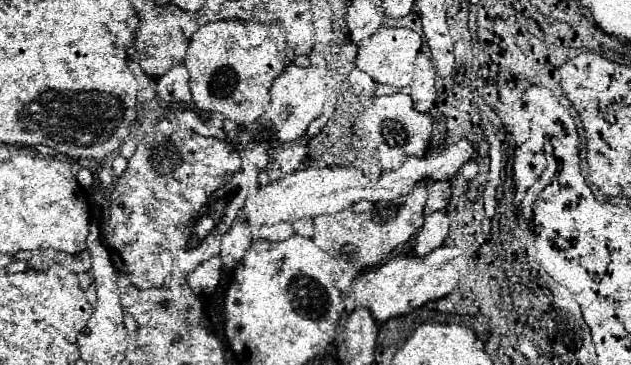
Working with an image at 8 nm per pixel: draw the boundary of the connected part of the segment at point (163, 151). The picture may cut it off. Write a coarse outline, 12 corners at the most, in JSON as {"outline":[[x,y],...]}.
{"outline":[[161,117],[111,193],[107,243],[171,285],[181,227],[239,171],[233,144]]}

